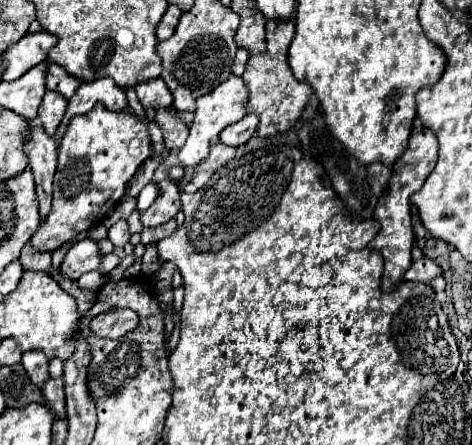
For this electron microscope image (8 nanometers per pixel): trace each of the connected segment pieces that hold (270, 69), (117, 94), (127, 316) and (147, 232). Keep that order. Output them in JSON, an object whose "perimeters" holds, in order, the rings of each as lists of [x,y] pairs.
{"perimeters":[[[[268,20],[266,22],[266,50],[252,54],[246,72],[242,74],[244,82],[248,84],[250,90],[250,100],[246,104],[248,112],[256,112],[260,116],[258,124],[258,134],[260,136],[272,136],[280,132],[286,132],[294,126],[294,122],[300,118],[302,108],[306,106],[312,88],[306,82],[300,82],[294,78],[290,66],[288,66],[288,48],[296,32],[296,22],[294,20]]],[[[92,80],[82,84],[76,94],[70,98],[68,102],[68,110],[64,114],[64,120],[56,132],[56,142],[60,142],[60,138],[64,136],[64,130],[68,126],[68,122],[76,116],[76,114],[86,114],[90,112],[90,108],[100,102],[104,104],[108,110],[120,112],[128,108],[128,100],[126,100],[126,92],[124,88],[120,88],[114,80]]],[[[112,310],[96,316],[92,320],[92,332],[100,338],[120,338],[136,328],[138,316],[132,310]]],[[[175,218],[169,220],[166,224],[151,227],[151,228],[143,228],[141,231],[141,243],[142,244],[156,244],[156,242],[160,242],[162,238],[166,238],[166,236],[170,236],[174,230],[177,228],[177,223]]]]}

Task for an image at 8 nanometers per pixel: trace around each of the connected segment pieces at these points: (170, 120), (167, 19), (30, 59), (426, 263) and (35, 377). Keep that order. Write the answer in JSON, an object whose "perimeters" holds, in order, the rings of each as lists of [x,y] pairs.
{"perimeters":[[[[160,108],[156,112],[156,124],[160,126],[162,134],[164,134],[164,144],[170,150],[178,150],[184,146],[186,138],[188,138],[188,126],[174,116],[172,108]]],[[[168,6],[166,14],[162,16],[162,20],[160,20],[158,28],[156,28],[156,36],[158,36],[158,40],[168,40],[168,38],[174,34],[180,16],[182,16],[180,8],[176,8],[176,6]]],[[[44,30],[22,36],[16,44],[12,44],[4,52],[4,60],[8,60],[8,64],[4,66],[4,80],[14,82],[22,74],[26,74],[30,68],[34,68],[36,64],[46,60],[48,50],[56,42],[58,42],[58,38],[50,32],[44,32]]],[[[420,258],[420,260],[414,260],[412,266],[408,268],[408,272],[404,274],[404,280],[412,280],[412,282],[430,282],[432,278],[440,276],[442,270],[440,266],[430,260],[430,258]]],[[[40,350],[24,352],[22,366],[26,368],[30,380],[36,386],[44,386],[44,382],[48,380],[48,358],[44,356],[44,352],[40,352]]]]}

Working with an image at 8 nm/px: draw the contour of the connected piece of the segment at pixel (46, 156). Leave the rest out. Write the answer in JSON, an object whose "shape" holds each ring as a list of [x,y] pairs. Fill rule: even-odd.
{"shape":[[[30,128],[30,142],[26,142],[26,156],[34,174],[36,198],[40,204],[40,220],[50,212],[52,204],[52,178],[56,172],[56,142],[42,128]]]}

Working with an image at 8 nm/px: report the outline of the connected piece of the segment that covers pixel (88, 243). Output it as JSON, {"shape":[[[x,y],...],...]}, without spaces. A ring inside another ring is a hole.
{"shape":[[[86,238],[86,240],[76,242],[76,244],[68,250],[64,262],[60,264],[60,272],[62,272],[62,276],[66,276],[66,278],[78,280],[84,272],[98,270],[100,260],[102,260],[102,254],[100,254],[98,242]]]}

